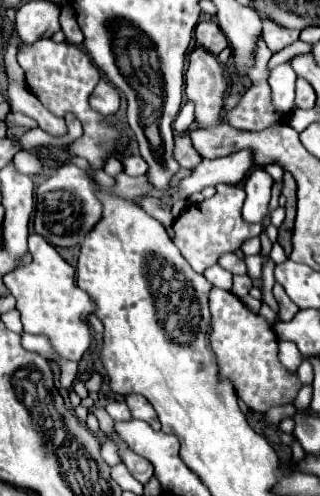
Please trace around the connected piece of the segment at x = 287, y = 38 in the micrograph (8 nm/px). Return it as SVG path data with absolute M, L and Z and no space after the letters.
M263 19L263 41L267 43L267 47L277 53L281 49L285 49L287 45L295 43L299 39L299 31L297 29L285 29L275 25L269 19Z

